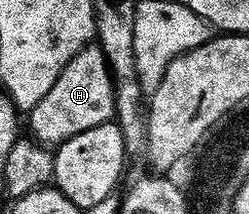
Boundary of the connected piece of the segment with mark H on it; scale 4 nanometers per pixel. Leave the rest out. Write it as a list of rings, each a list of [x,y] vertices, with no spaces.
[[[97,44],[85,45],[66,64],[64,71],[52,83],[52,91],[40,99],[36,107],[28,110],[30,117],[29,136],[47,147],[63,145],[68,139],[80,135],[80,131],[92,131],[100,123],[114,121],[114,74]]]

